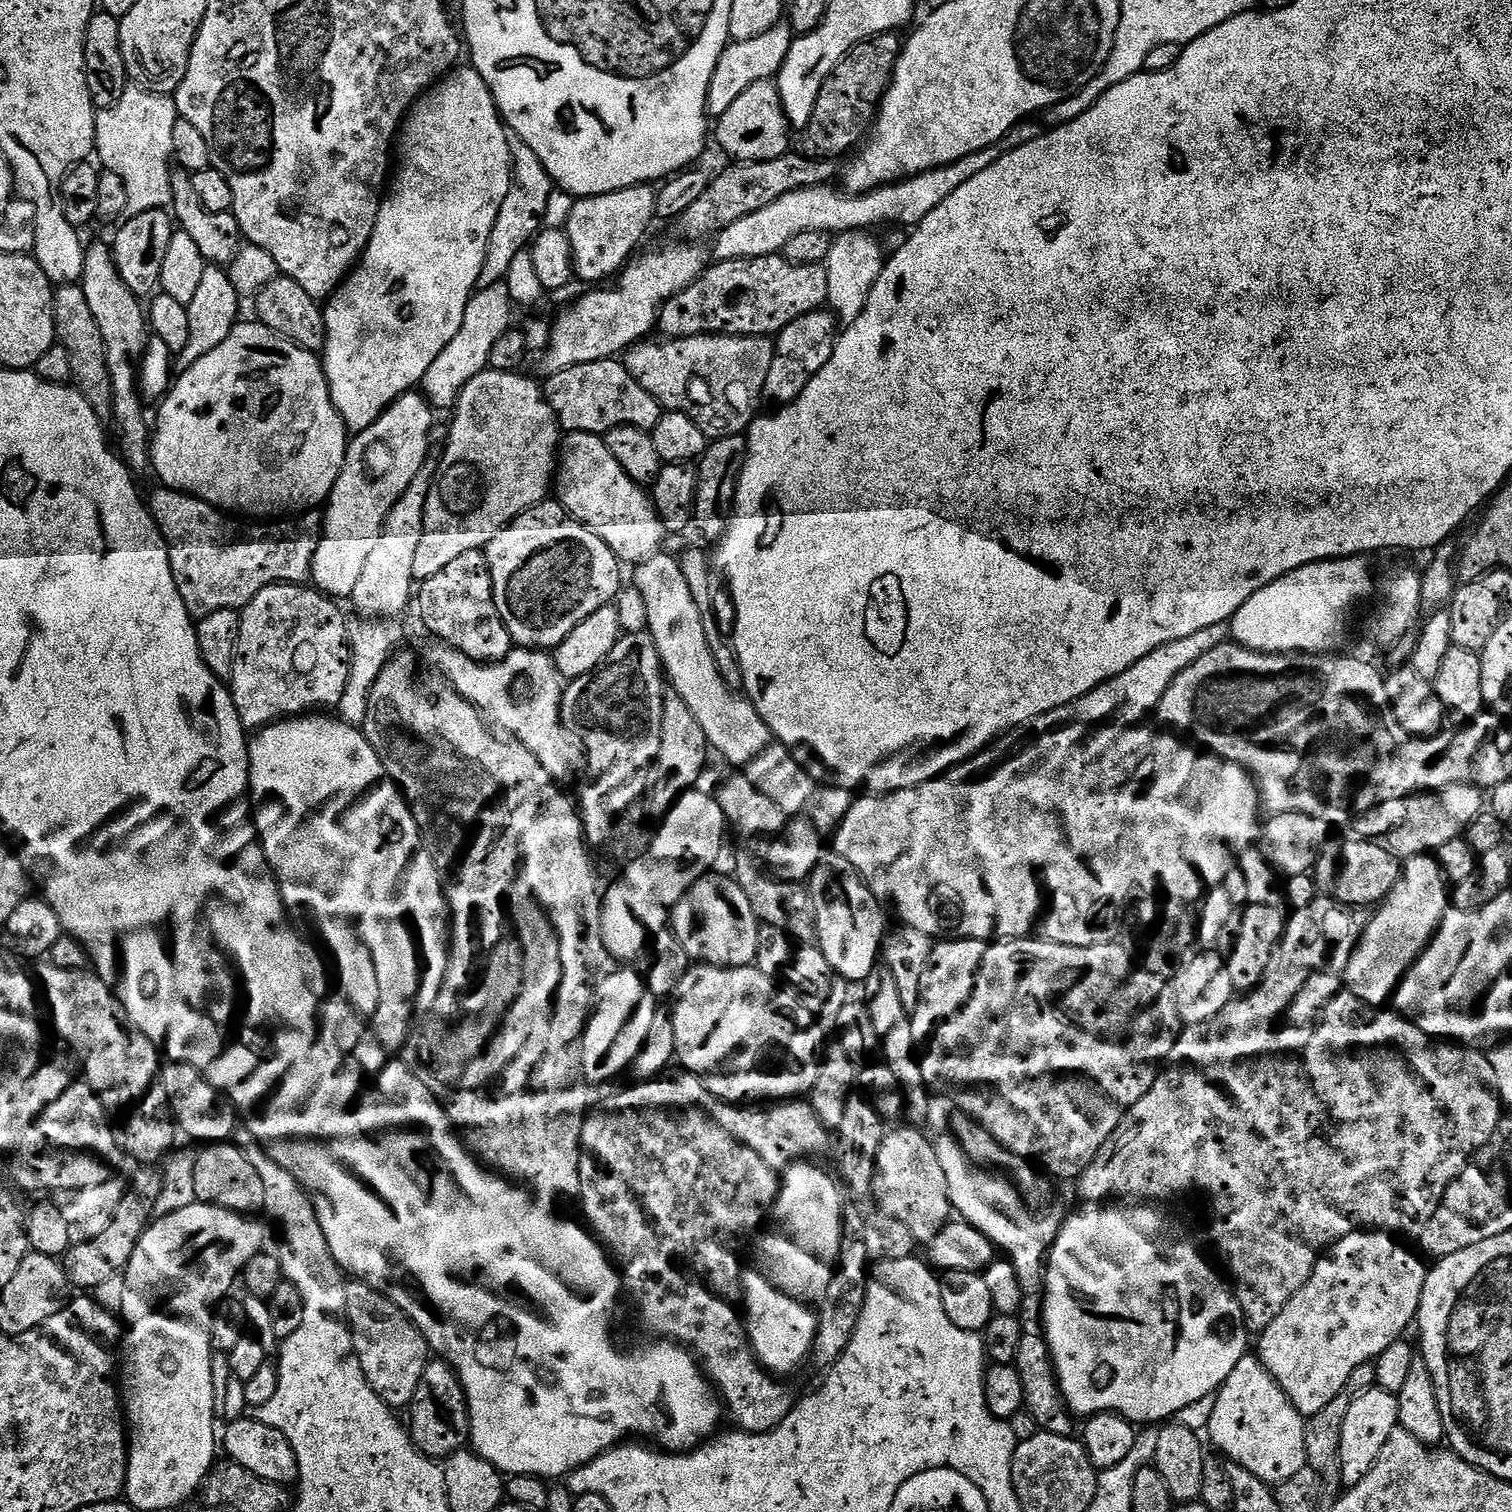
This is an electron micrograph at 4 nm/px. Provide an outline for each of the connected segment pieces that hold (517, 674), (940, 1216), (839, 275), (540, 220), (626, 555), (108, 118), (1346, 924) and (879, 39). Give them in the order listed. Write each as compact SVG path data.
M443 642L437 643L436 646L432 656L436 659L437 666L444 671L445 678L452 683L449 685L460 695L465 696L475 708L480 709L497 729L505 728L508 731L505 733L511 734L520 743L525 744L557 782L564 782L572 772L572 763L579 756L581 759L582 741L579 735L565 727L560 719L560 699L564 696L566 681L556 669L555 659L547 651L516 646L504 660L477 662L456 648L449 648Z
M903 1126L896 1128L885 1135L882 1146L878 1150L876 1159L876 1173L872 1183L871 1199L876 1200L875 1207L879 1211L890 1214L890 1218L898 1218L914 1234L917 1245L927 1246L934 1238L938 1238L940 1231L953 1219L954 1213L950 1202L950 1190L946 1190L946 1173L938 1163L935 1143L920 1133L921 1129L916 1126Z
M868 230L841 232L832 240L832 248L828 251L826 267L830 278L830 290L827 307L835 312L837 321L844 326L853 324L862 314L886 263L886 252L880 249L879 242L872 235Z
M515 134L509 135L508 145L512 155L512 185L510 194L506 194L502 201L502 210L498 210L494 230L490 230L486 262L482 262L482 274L478 274L477 289L490 287L507 277L510 262L514 262L515 256L531 245L537 232L544 227L546 206L550 206L554 191L552 176L538 158L538 154L534 154L534 150L530 150L530 146L526 146L526 142L522 142L522 138Z
M570 432L561 439L554 488L559 503L576 520L602 533L621 563L634 566L663 549L668 532L651 505L651 497L618 466L599 433Z
M149 95L148 112L120 112L121 110L104 110L98 116L98 156L99 163L107 171L118 174L122 182L126 182L126 213L137 216L146 210L155 208L167 209L172 202L172 126L178 113L170 106L169 97Z
M1327 894L1310 902L1310 906L1295 909L1291 915L1287 917L1284 941L1280 943L1280 956L1288 963L1285 965L1302 972L1329 971L1333 974L1343 973L1370 919L1367 907L1340 904Z
M896 32L871 36L853 46L841 58L838 66L834 66L832 73L822 82L822 90L818 94L818 102L814 102L814 114L810 114L810 122L799 133L799 147L803 155L811 156L813 160L840 158L843 152L851 153L869 135L876 113L880 110L880 101L884 99L884 92L892 82L892 71L896 69L900 57L902 40L898 37Z

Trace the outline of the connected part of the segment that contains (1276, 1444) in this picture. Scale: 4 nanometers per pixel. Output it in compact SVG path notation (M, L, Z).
M1249 1354L1247 1356L1244 1356L1242 1358L1242 1362L1238 1362L1238 1366L1234 1366L1234 1370L1230 1370L1230 1378L1226 1378L1226 1382L1221 1386L1220 1391L1215 1393L1214 1399L1211 1401L1211 1404L1209 1402L1209 1399L1198 1399L1198 1401L1192 1402L1191 1404L1186 1406L1185 1410L1182 1410L1177 1413L1177 1415L1176 1415L1177 1423L1184 1424L1184 1425L1186 1425L1186 1427L1188 1429L1194 1429L1199 1432L1205 1431L1204 1428L1208 1424L1208 1436L1209 1437L1207 1436L1207 1439L1210 1441L1210 1444L1211 1444L1210 1439L1212 1439L1213 1446L1216 1447L1218 1451L1225 1452L1225 1454L1228 1455L1227 1459L1229 1461L1231 1461L1231 1463L1237 1464L1238 1466L1246 1466L1246 1470L1250 1470L1250 1474L1254 1474L1254 1478L1262 1478L1262 1482L1266 1482L1270 1486L1278 1485L1281 1482L1283 1482L1283 1480L1285 1480L1286 1478L1294 1478L1294 1474L1298 1474L1298 1470L1302 1470L1303 1468L1308 1467L1308 1459L1306 1458L1306 1430L1304 1429L1304 1426L1306 1423L1305 1417L1300 1415L1300 1411L1298 1411L1298 1409L1296 1407L1294 1407L1294 1405L1290 1402L1290 1398L1288 1397L1288 1395L1286 1395L1286 1393L1283 1392L1283 1390L1281 1390L1281 1388L1278 1386L1278 1382L1274 1379L1273 1376L1271 1376L1271 1374L1267 1370L1265 1370L1264 1364L1262 1363L1262 1361L1259 1360L1259 1358L1257 1358L1255 1355Z

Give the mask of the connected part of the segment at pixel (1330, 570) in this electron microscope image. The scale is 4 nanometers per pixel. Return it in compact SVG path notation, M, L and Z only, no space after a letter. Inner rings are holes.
M1344 556L1341 560L1319 560L1287 572L1282 578L1262 586L1232 615L1230 636L1235 643L1255 652L1319 652L1332 654L1348 636L1348 619L1356 604L1373 595L1372 568L1364 556Z

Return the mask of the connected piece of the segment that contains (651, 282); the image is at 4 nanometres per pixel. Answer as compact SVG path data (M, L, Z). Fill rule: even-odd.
M687 243L664 244L649 252L641 251L624 265L615 277L613 288L605 292L588 292L577 304L570 305L552 324L548 350L542 356L545 373L619 357L627 353L633 344L651 337L660 319L661 304L686 290L686 286L693 284L704 273L706 261L700 253L701 245Z

